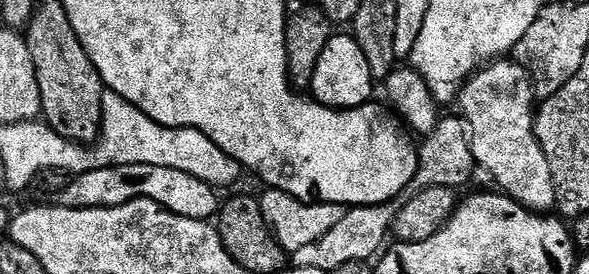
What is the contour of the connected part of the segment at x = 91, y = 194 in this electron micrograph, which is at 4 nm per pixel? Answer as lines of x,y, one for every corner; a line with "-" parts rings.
119,165
95,169
91,173
74,175
58,193
56,202
71,209
118,207
132,199
150,199
166,211
179,217
212,220
219,210
218,192
207,181
191,177
179,169
163,169
163,165

